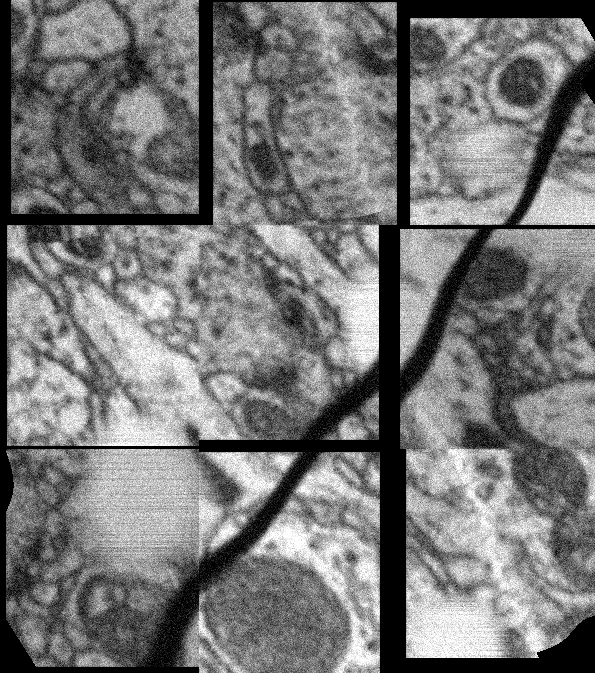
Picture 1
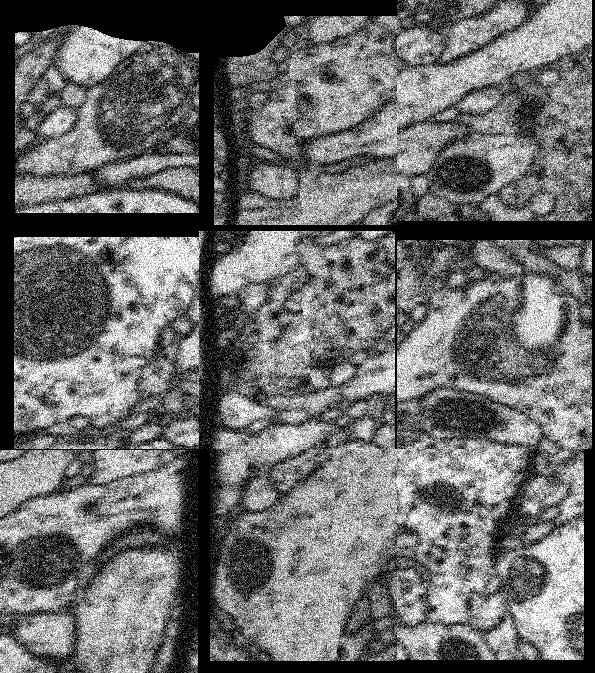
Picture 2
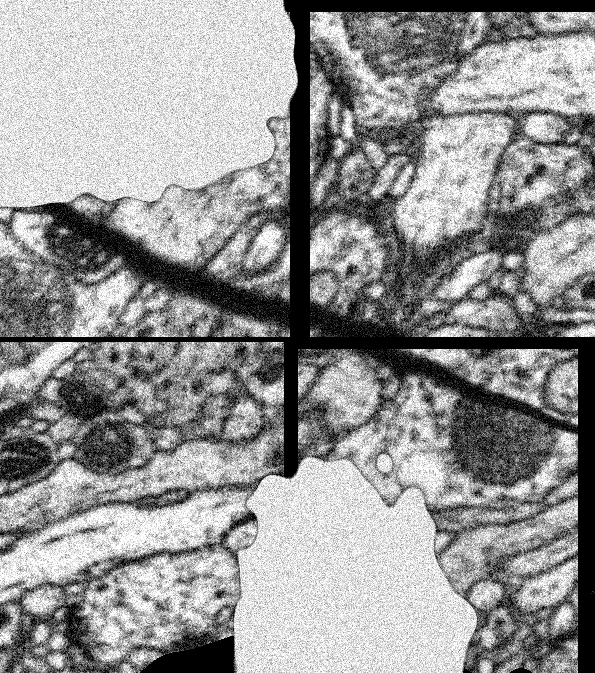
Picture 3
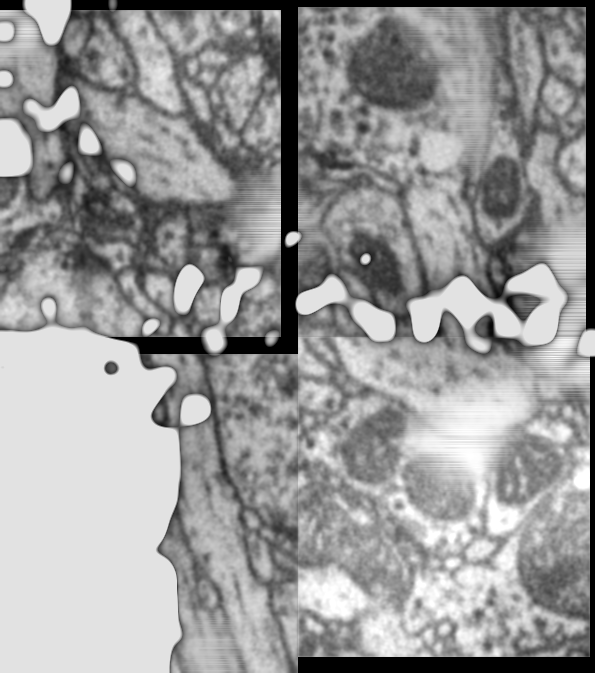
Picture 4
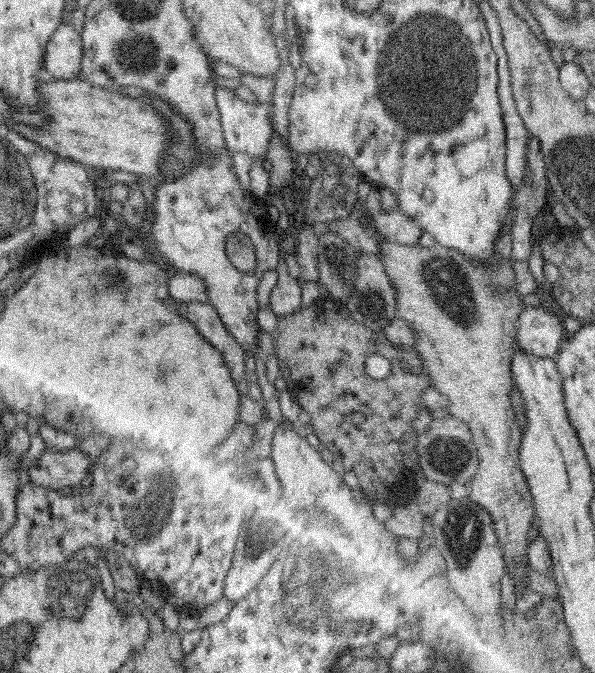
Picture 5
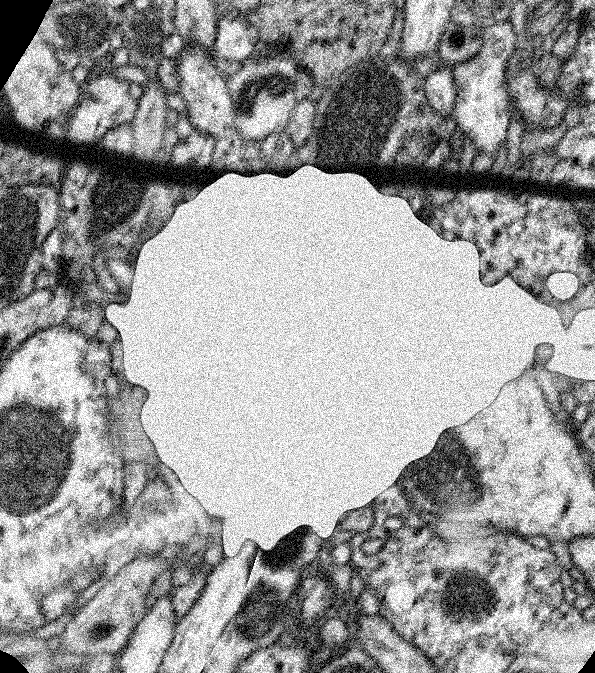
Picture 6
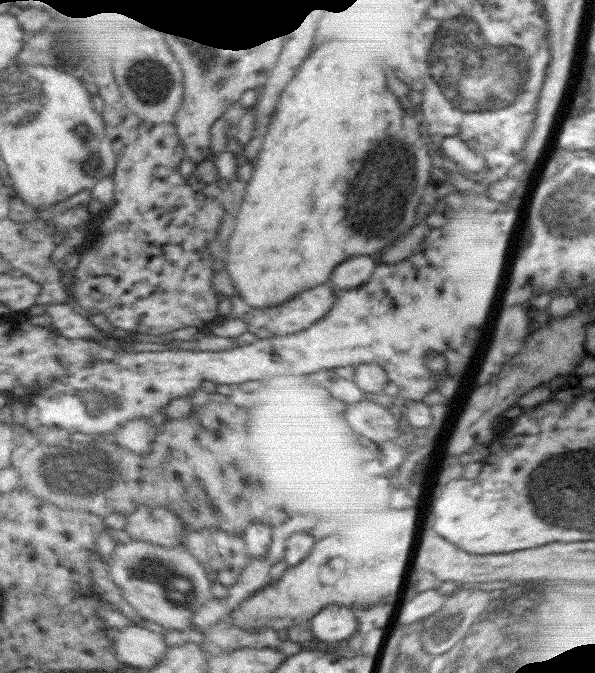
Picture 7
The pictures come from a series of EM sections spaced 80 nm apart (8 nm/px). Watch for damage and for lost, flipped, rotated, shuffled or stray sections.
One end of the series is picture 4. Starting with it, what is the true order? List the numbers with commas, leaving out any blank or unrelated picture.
4, 3, 5, 2, 1, 7, 6

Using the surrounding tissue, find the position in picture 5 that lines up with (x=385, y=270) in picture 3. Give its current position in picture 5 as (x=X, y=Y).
(x=226, y=190)

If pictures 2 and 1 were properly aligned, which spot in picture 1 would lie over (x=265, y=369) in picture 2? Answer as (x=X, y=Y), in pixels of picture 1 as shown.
(x=285, y=348)

